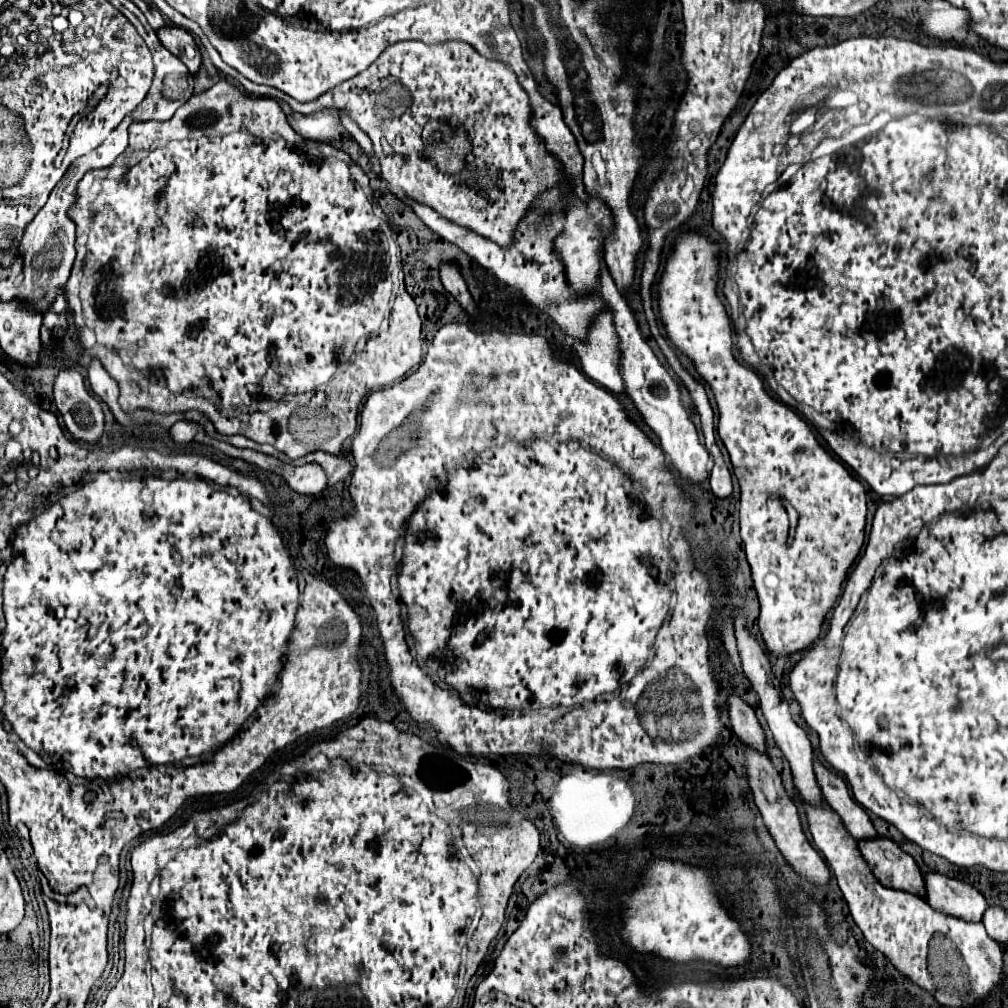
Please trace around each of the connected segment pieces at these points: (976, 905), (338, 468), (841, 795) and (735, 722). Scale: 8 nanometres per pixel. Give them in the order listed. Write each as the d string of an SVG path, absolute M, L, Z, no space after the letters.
M930 871L924 873L924 885L926 901L938 911L944 911L948 915L956 915L968 921L980 921L984 909L988 907L984 895L962 879Z
M314 451L314 453L308 453L296 461L288 459L284 453L278 453L278 457L284 461L284 463L290 463L290 465L304 465L304 463L320 463L324 467L324 471L328 473L328 485L334 485L338 481L342 481L346 475L350 475L352 471L352 465L346 457L340 457L340 455L330 455L330 453L324 453L324 451Z
M814 755L814 773L816 781L822 789L822 797L826 803L842 817L846 829L854 839L872 839L876 837L876 829L868 817L868 813L850 797L846 781L834 773L832 769L824 767L824 763Z
M738 695L728 697L728 719L732 725L732 731L748 745L756 747L758 751L766 753L764 745L764 731L756 719L756 713L750 705L746 705Z

